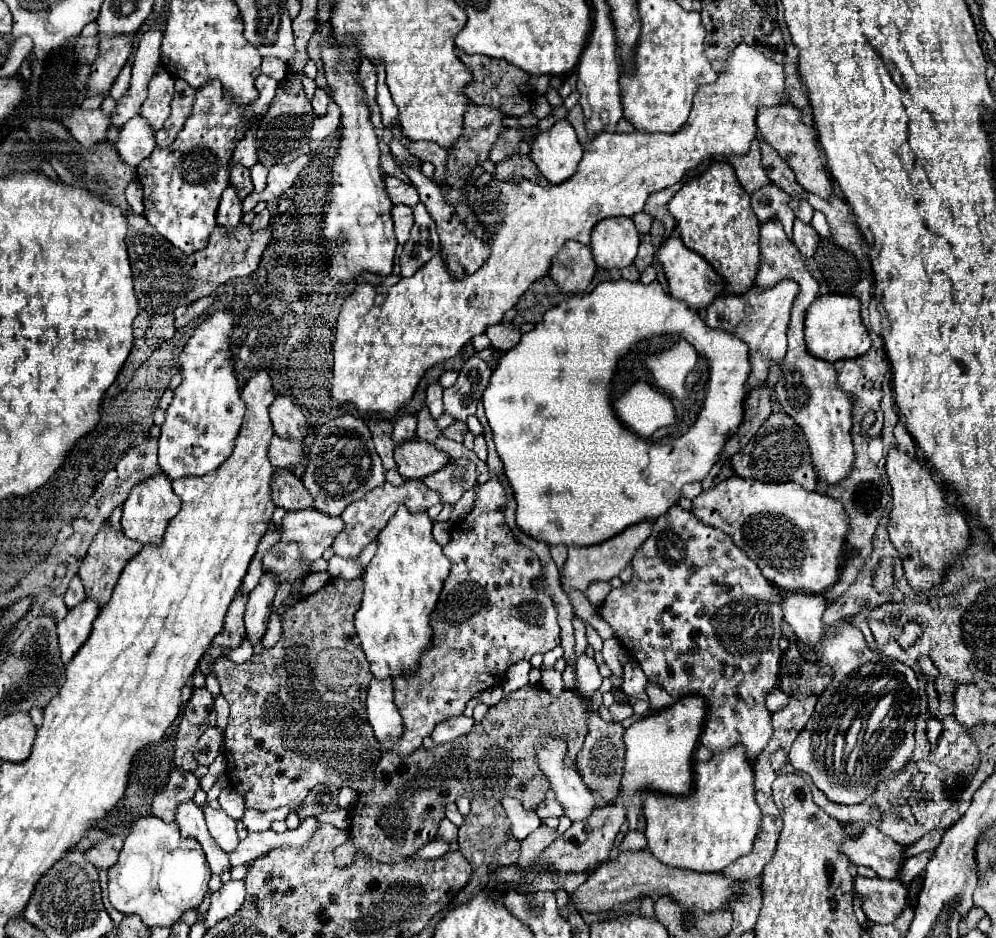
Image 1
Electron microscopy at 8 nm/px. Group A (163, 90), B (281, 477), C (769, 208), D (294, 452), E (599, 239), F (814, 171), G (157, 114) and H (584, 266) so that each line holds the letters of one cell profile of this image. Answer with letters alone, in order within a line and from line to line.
A G
B
C
D
E
F
H

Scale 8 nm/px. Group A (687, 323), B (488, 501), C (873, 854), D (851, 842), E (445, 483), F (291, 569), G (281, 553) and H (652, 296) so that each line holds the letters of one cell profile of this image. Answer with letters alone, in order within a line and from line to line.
A H
B
C D
E
F G

